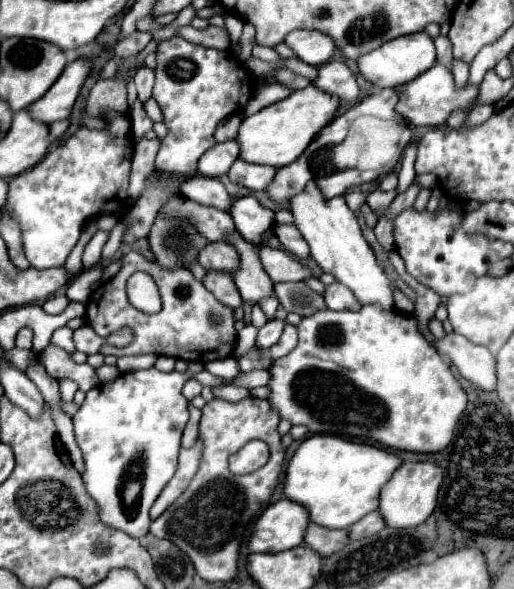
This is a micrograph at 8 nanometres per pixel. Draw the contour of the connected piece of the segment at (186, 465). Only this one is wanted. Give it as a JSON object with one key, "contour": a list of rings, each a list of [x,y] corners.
{"contour":[[[197,441],[197,445],[191,449],[181,449],[179,467],[177,467],[173,479],[167,483],[167,487],[159,495],[159,499],[155,501],[155,505],[151,507],[151,513],[149,513],[151,519],[157,519],[187,489],[187,485],[191,483],[191,479],[197,471],[199,459],[201,459],[201,441]]]}

